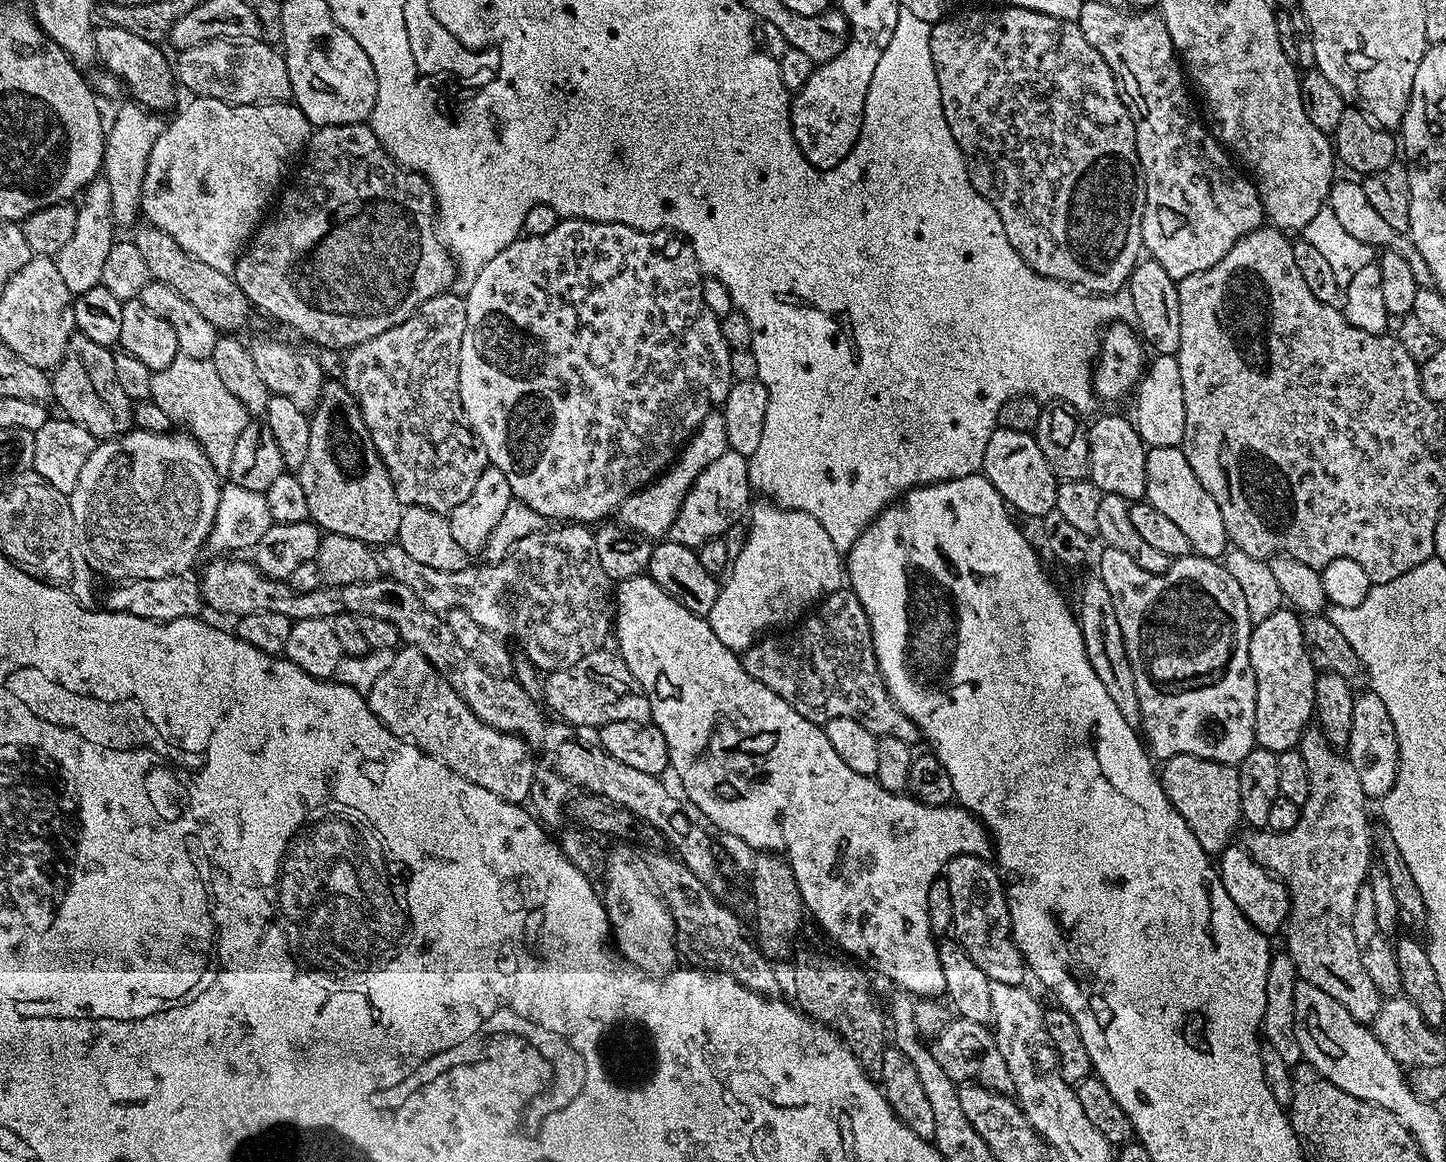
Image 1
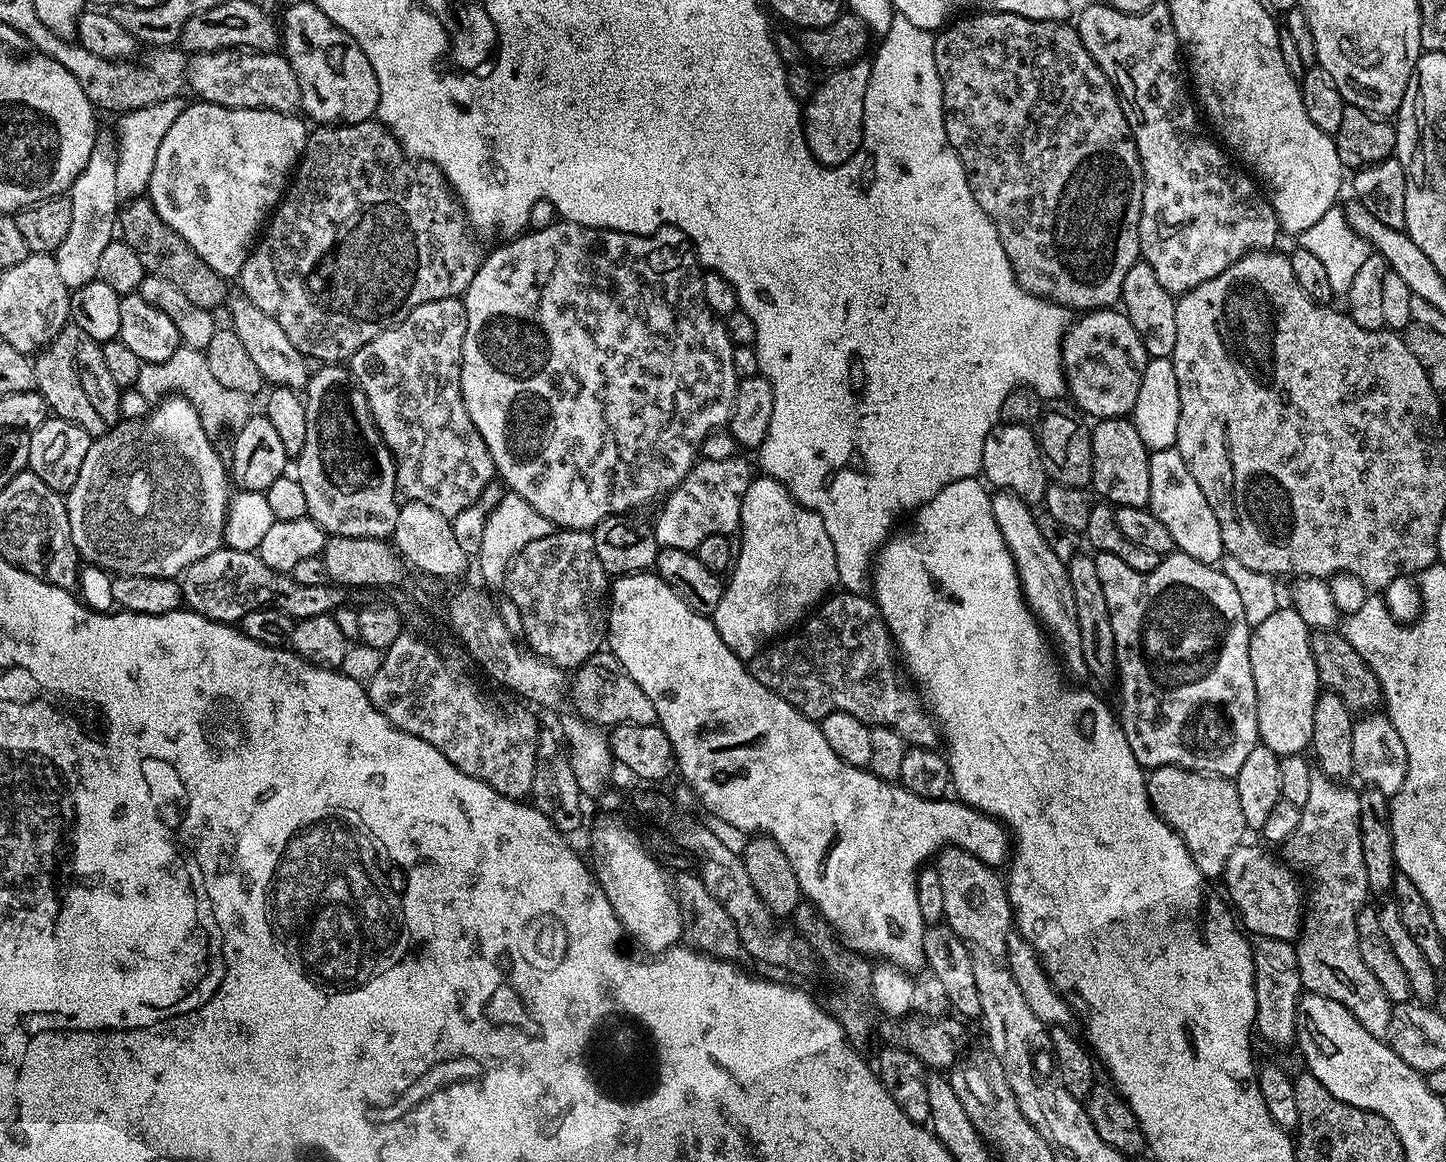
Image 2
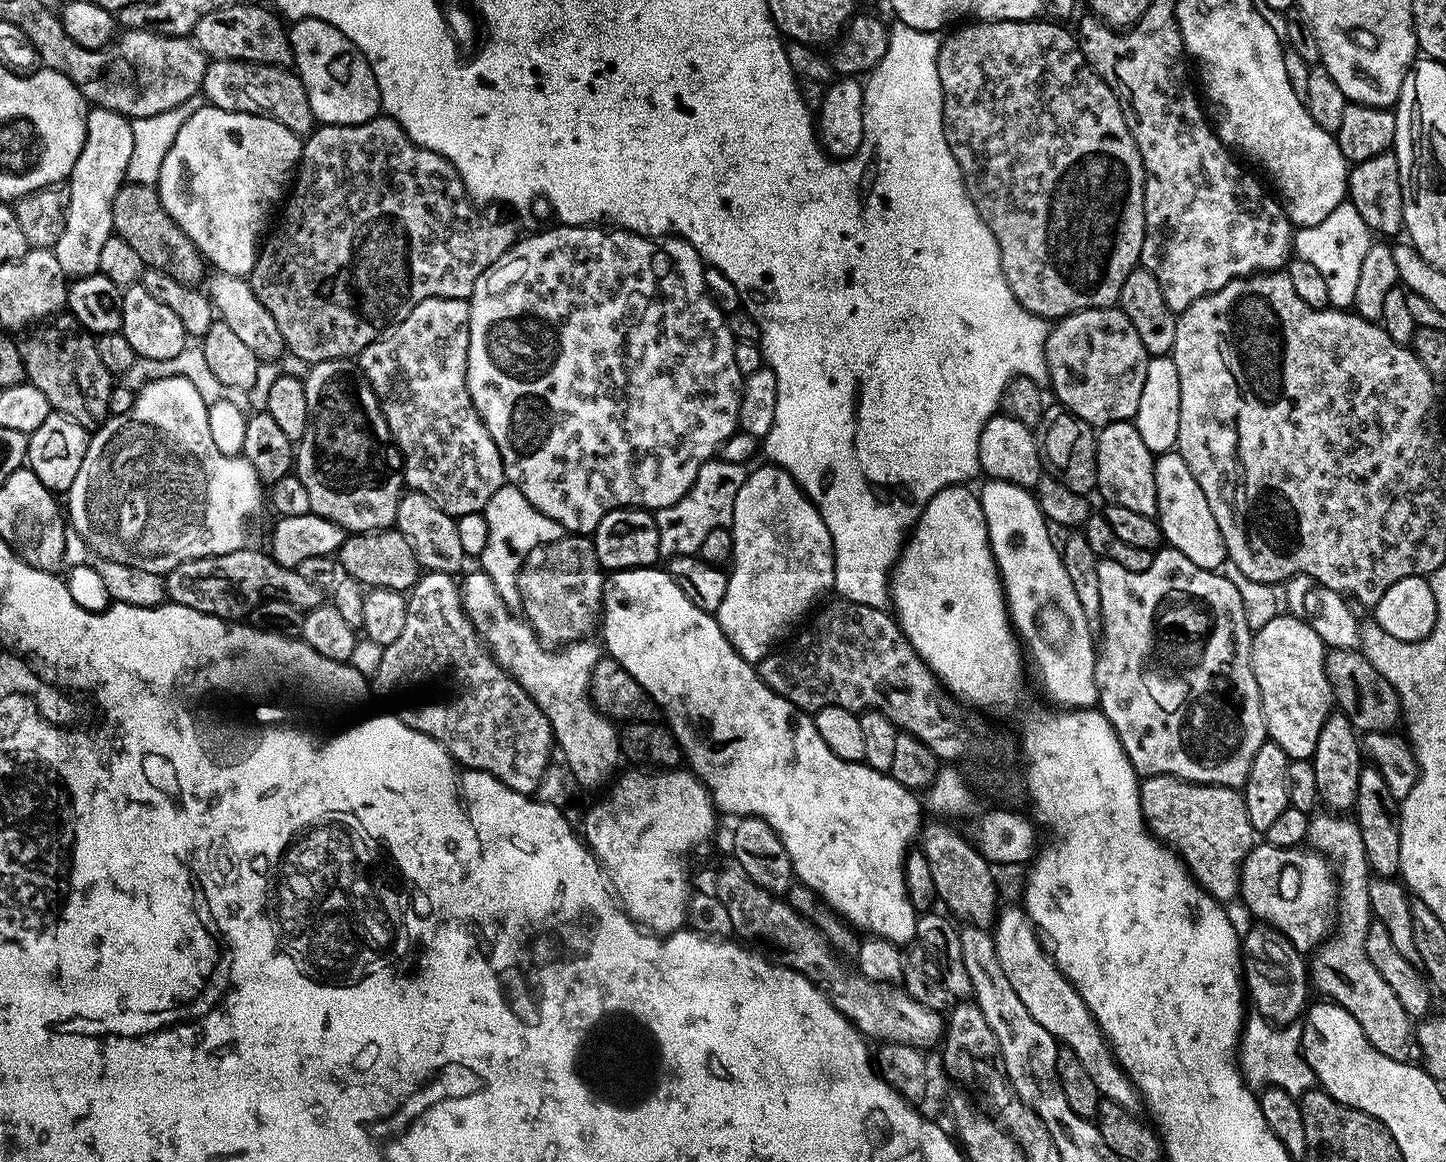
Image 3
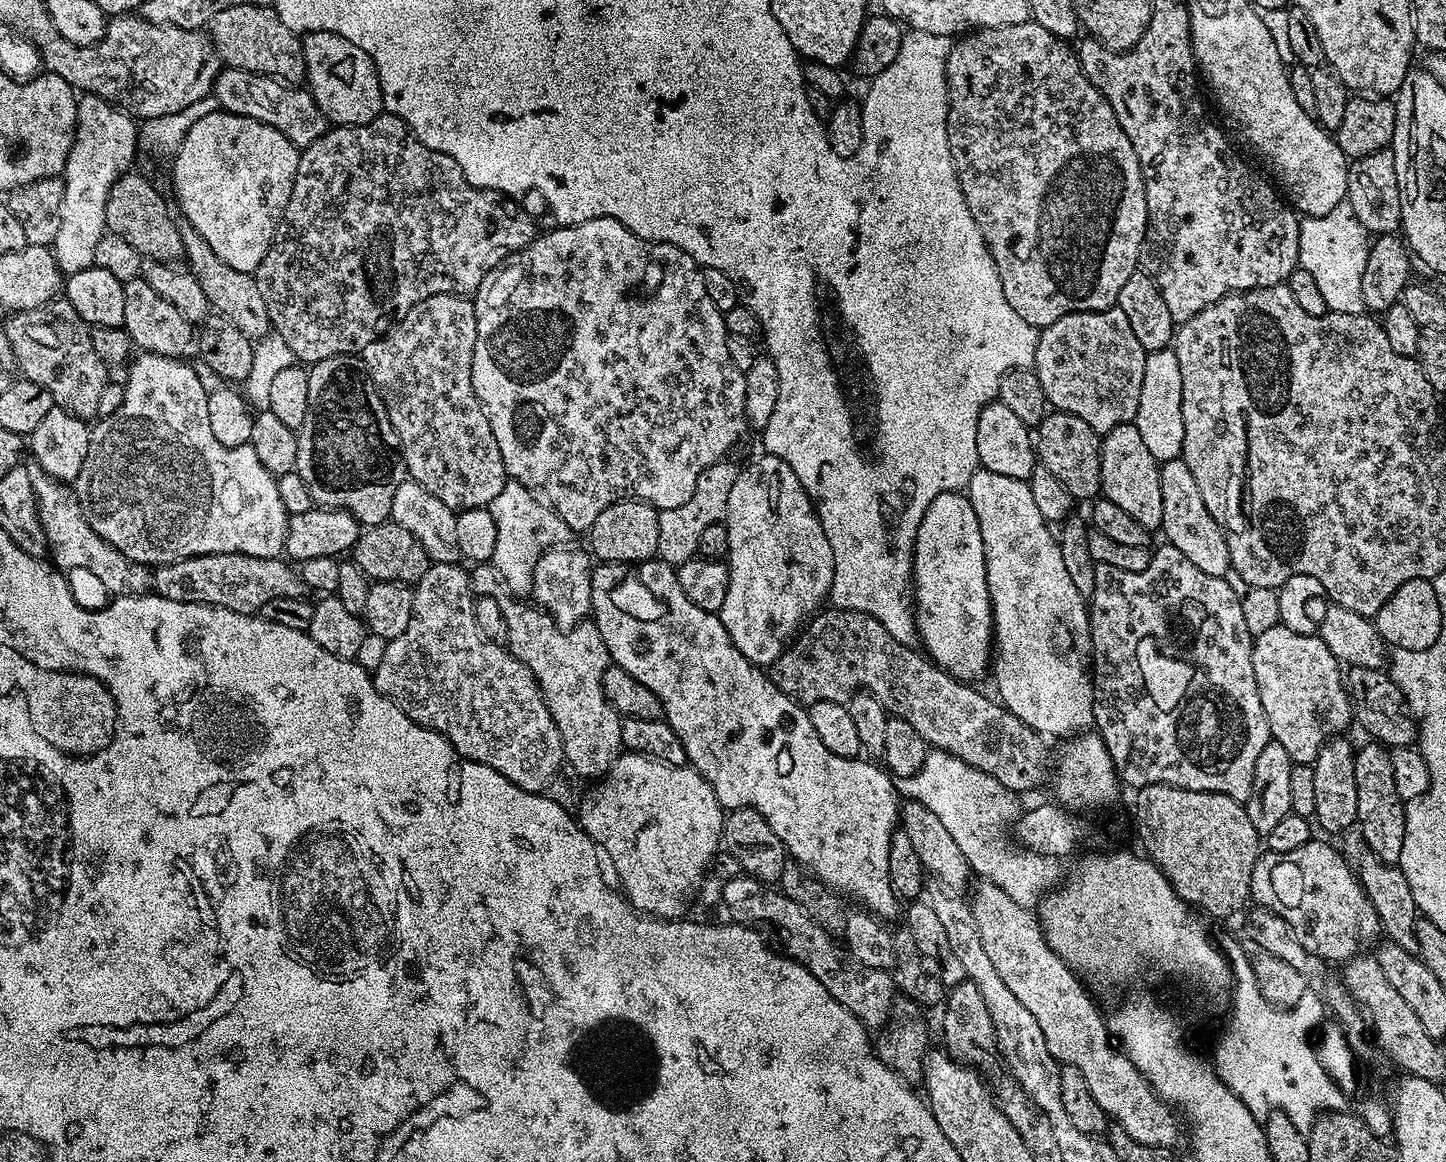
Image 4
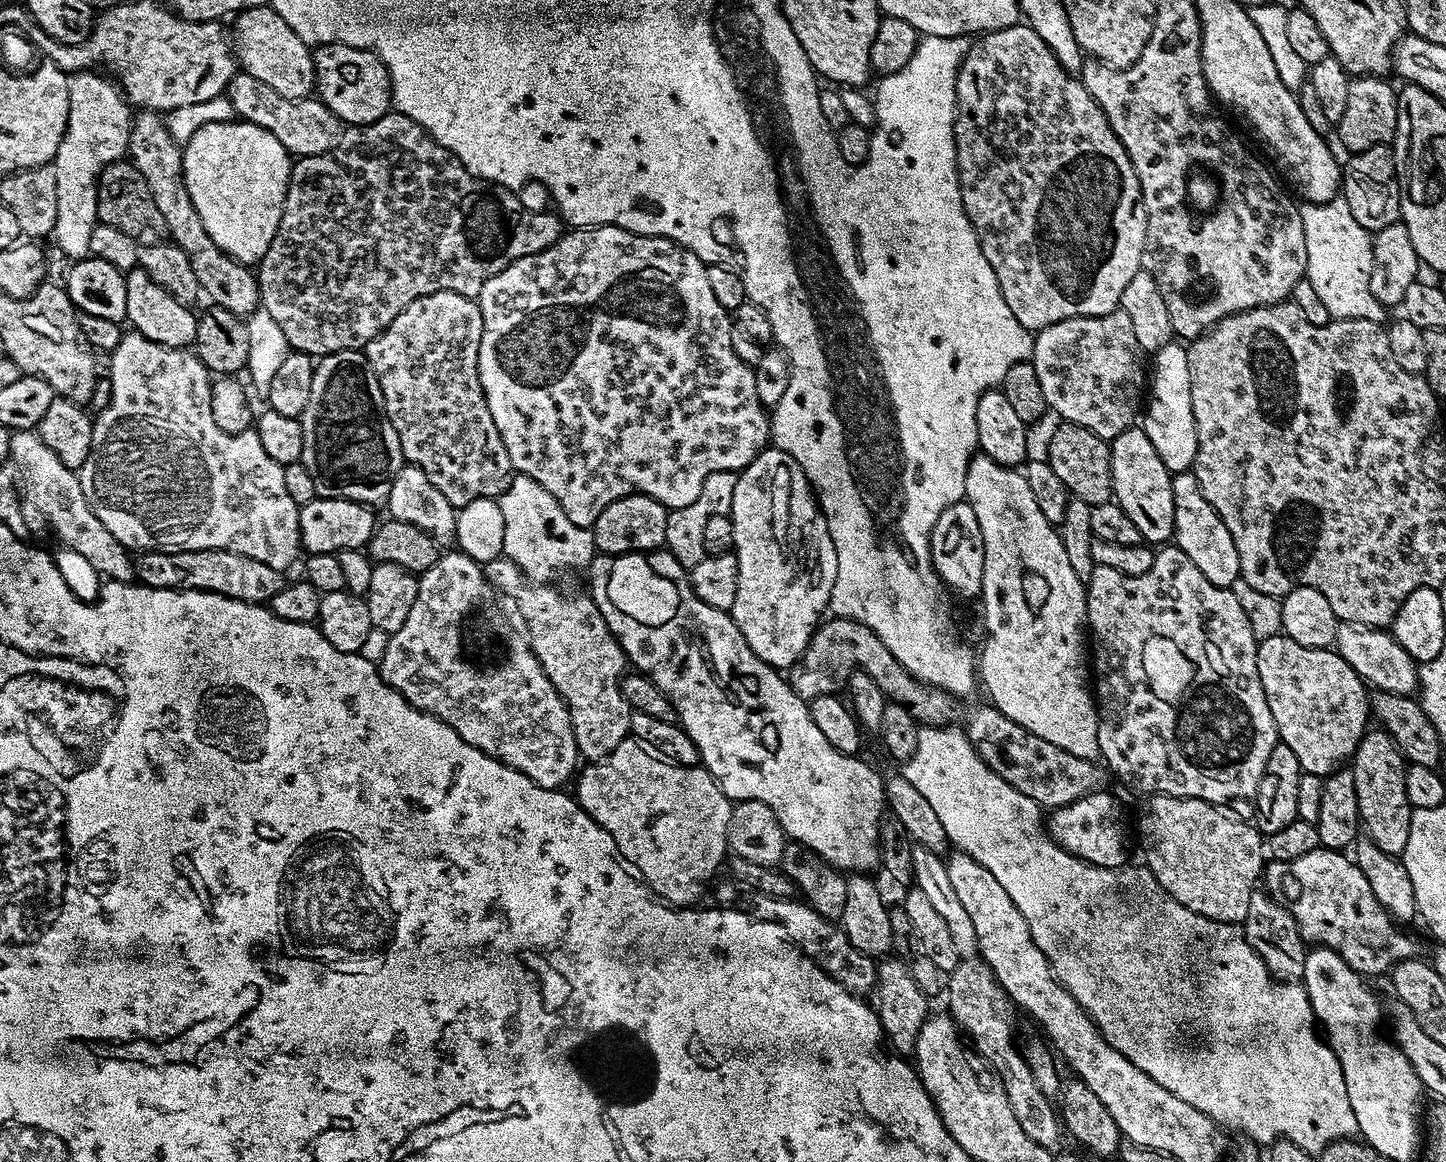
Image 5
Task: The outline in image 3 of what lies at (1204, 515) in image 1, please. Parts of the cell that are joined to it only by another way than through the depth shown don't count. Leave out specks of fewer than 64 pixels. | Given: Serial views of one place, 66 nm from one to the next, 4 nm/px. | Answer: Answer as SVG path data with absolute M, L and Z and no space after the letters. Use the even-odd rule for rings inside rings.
M1175 450L1159 453L1155 462L1154 490L1158 490L1155 519L1165 541L1182 554L1186 554L1186 558L1190 558L1194 566L1202 566L1211 572L1223 569L1228 560L1228 551L1218 530L1218 522L1214 522L1214 514L1210 514L1210 502L1206 502L1202 486L1194 482L1190 466L1186 466L1184 459Z

